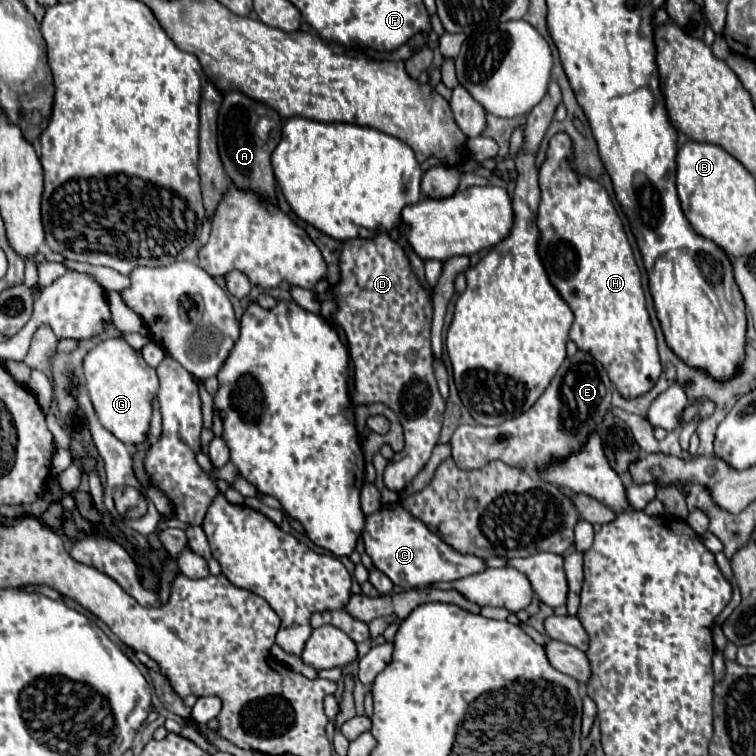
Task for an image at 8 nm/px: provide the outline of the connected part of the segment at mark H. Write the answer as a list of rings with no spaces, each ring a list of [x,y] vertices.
[[[556,134],[550,138],[548,158],[540,168],[540,190],[542,200],[538,208],[538,228],[540,228],[540,258],[546,266],[546,272],[574,312],[574,324],[570,328],[570,340],[578,350],[592,354],[606,370],[612,386],[620,392],[622,398],[632,400],[644,396],[654,388],[662,374],[662,364],[656,348],[656,334],[650,324],[650,316],[644,302],[644,292],[640,284],[640,270],[636,266],[632,248],[622,228],[622,220],[606,192],[606,188],[590,178],[576,178],[568,166],[572,154],[572,142],[566,134]]]

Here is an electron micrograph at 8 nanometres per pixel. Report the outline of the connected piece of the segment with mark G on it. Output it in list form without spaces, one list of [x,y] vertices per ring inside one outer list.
[[[106,338],[84,356],[84,378],[102,426],[124,444],[144,442],[152,418],[152,396],[158,390],[158,376],[144,362],[140,350],[134,350],[124,338]]]

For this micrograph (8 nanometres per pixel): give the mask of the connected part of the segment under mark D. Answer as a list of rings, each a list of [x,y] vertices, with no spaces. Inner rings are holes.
[[[378,234],[372,240],[346,240],[342,242],[340,254],[340,280],[332,288],[336,298],[336,312],[334,322],[342,326],[350,358],[354,362],[354,402],[356,404],[386,404],[392,408],[402,422],[406,446],[398,452],[384,470],[384,484],[392,492],[402,492],[416,474],[428,462],[434,446],[438,444],[440,428],[442,428],[442,414],[444,414],[444,400],[438,392],[438,384],[434,378],[434,356],[430,348],[430,324],[432,324],[432,298],[422,288],[420,280],[412,272],[408,254],[400,244],[396,244],[388,234]]]

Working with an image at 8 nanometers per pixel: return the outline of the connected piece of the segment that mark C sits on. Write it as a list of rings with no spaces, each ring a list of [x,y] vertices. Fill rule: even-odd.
[[[398,502],[384,504],[384,516],[380,510],[368,516],[368,522],[362,530],[362,540],[366,544],[366,554],[374,562],[374,568],[384,572],[396,586],[404,590],[424,588],[432,582],[454,582],[486,568],[482,558],[452,550],[418,518],[412,518]]]

